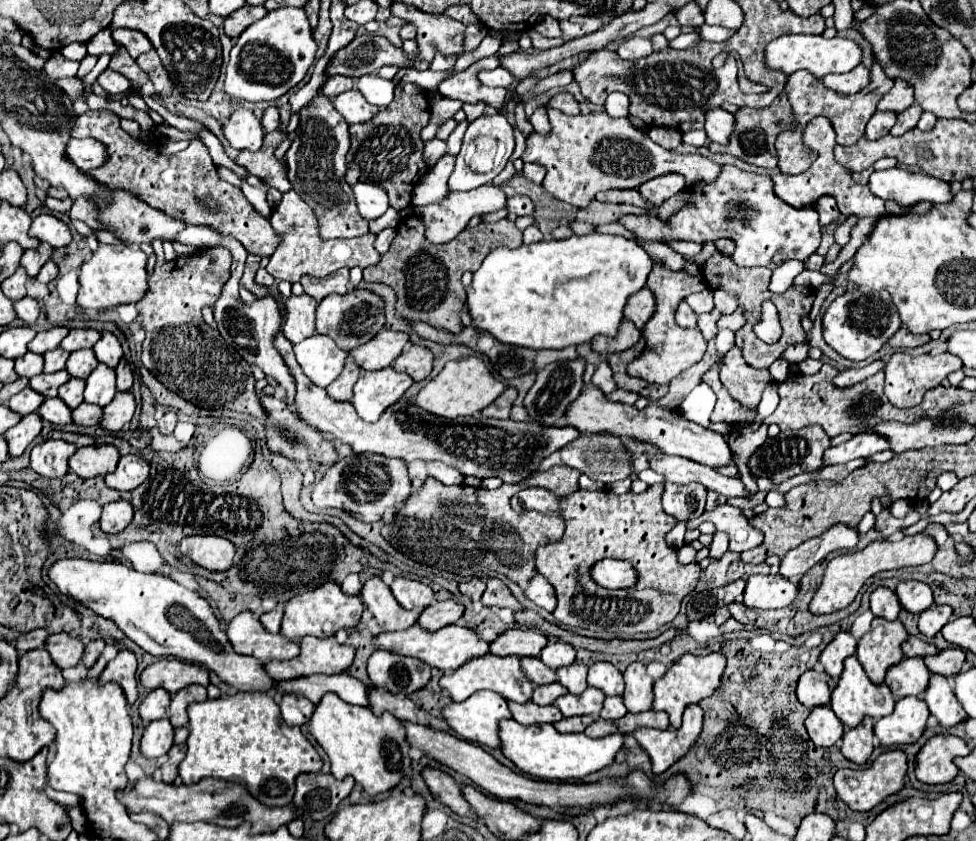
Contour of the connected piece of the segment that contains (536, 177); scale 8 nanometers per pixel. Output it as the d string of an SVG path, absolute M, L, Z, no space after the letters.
M526 162L523 165L522 175L528 177L528 179L532 179L534 183L540 185L542 179L544 179L544 167L538 165L538 163Z

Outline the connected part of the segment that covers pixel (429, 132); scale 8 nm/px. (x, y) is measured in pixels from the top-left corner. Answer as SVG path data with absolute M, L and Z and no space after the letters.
M444 97L436 99L436 103L432 105L432 111L430 111L430 121L428 121L428 125L422 129L422 139L424 139L424 141L432 139L432 137L436 135L438 127L440 127L444 121L452 119L458 109L462 109L462 103L460 103L460 101L452 101L452 99L448 101L448 99L444 99Z

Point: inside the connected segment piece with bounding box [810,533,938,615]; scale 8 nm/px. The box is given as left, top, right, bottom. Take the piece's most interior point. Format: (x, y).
(846, 574)

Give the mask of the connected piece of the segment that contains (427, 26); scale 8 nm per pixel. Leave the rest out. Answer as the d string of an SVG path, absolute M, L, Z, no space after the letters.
M400 1L392 3L390 11L394 17L406 19L416 25L420 59L432 61L434 53L442 53L444 57L462 53L462 39L466 29L464 23L454 21L446 15L426 15L416 7Z

